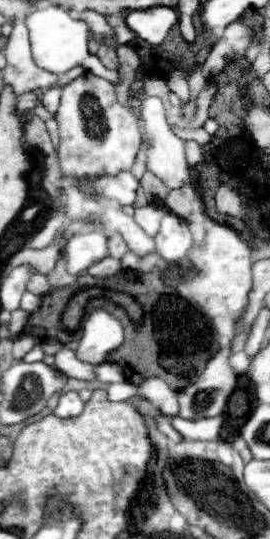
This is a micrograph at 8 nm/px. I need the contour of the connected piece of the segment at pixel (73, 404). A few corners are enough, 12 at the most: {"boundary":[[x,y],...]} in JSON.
{"boundary":[[77,392],[61,394],[53,414],[59,418],[79,416],[83,410]]}

